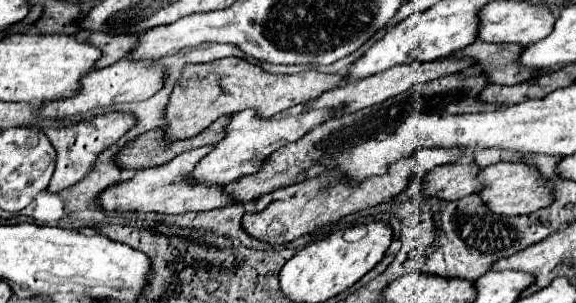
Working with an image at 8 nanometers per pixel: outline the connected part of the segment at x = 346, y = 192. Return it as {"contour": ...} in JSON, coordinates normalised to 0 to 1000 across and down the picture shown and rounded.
{"contour":[[[724,498],[724,512],[717,512],[717,525],[682,538],[682,558],[675,558],[675,578],[637,591],[634,604],[627,604],[620,617],[599,617],[599,604],[578,604],[578,617],[571,617],[571,630],[550,630],[550,617],[557,617],[557,584],[533,591],[533,597],[512,604],[495,624],[481,624],[474,637],[450,650],[450,663],[443,663],[446,670],[443,690],[429,696],[422,710],[418,743],[429,776],[436,776],[450,795],[460,795],[467,809],[498,809],[498,802],[512,795],[516,782],[536,776],[547,756],[585,736],[599,710],[620,703],[627,690],[658,677],[658,670],[686,650],[689,637],[696,637],[703,624],[710,584],[724,584],[724,591],[738,584],[752,551],[786,538],[797,518],[800,512],[786,512],[786,498]]]}

